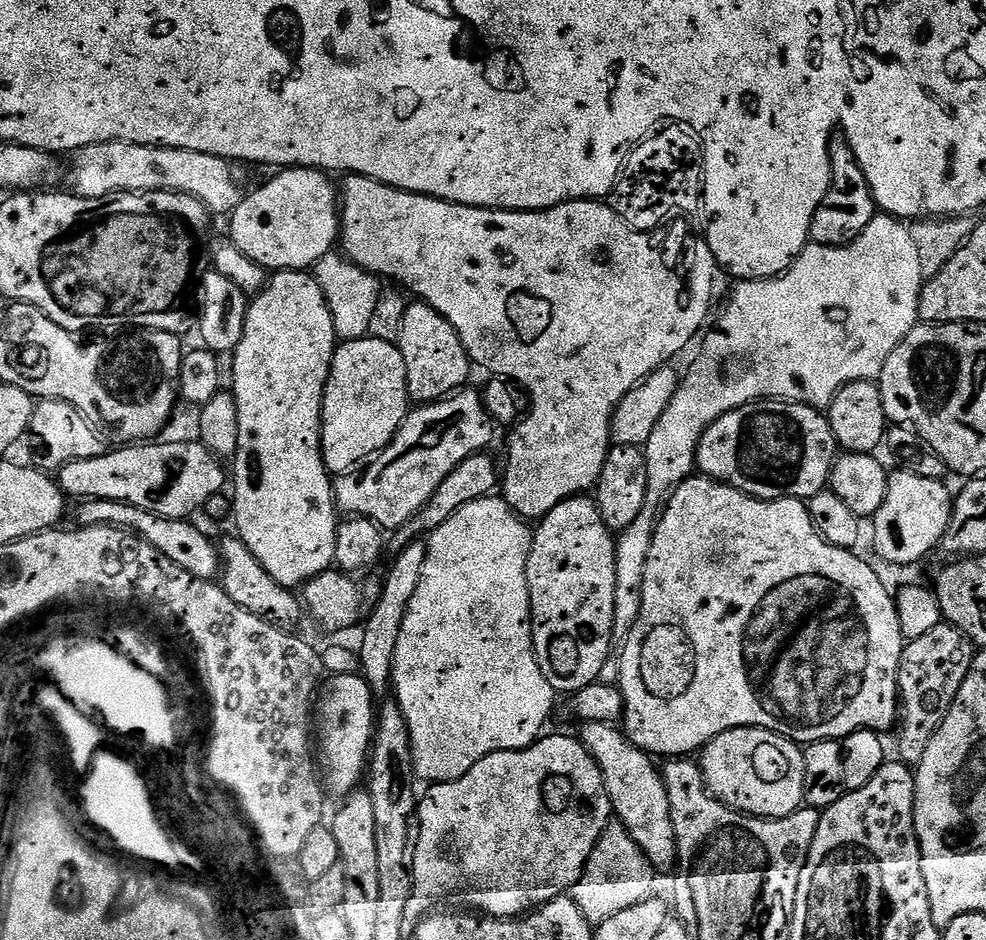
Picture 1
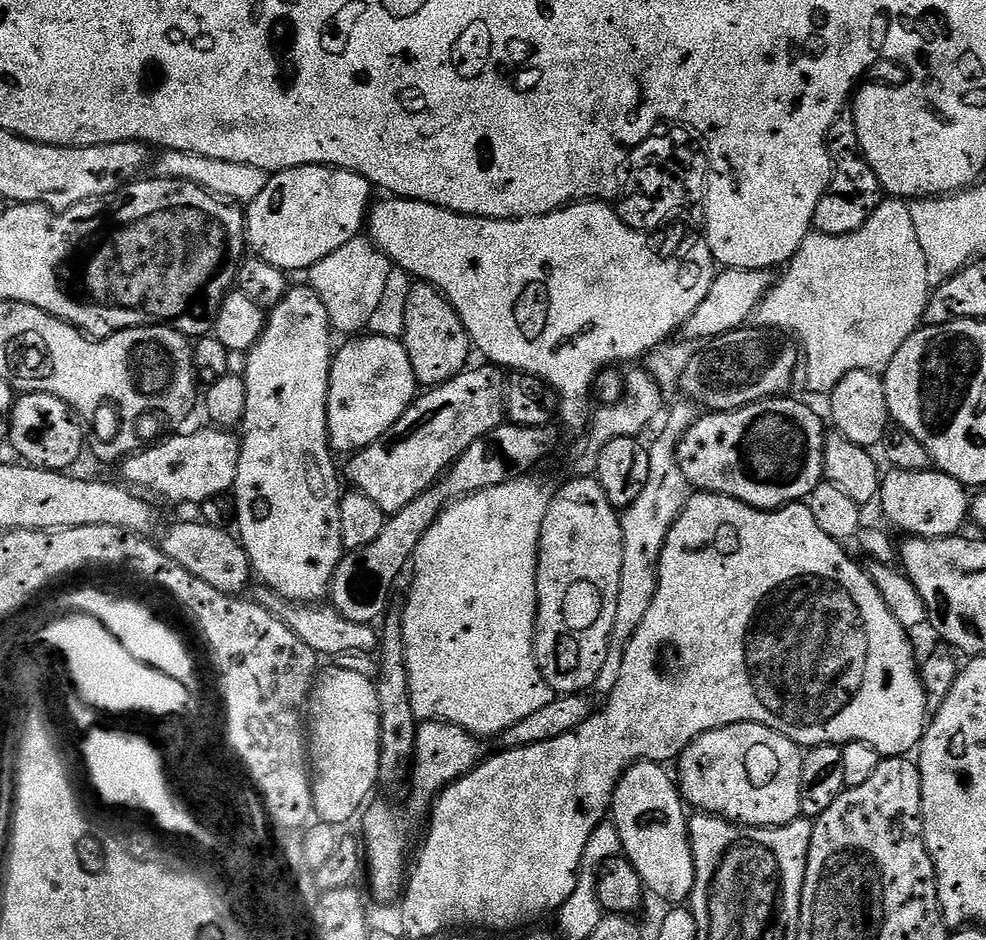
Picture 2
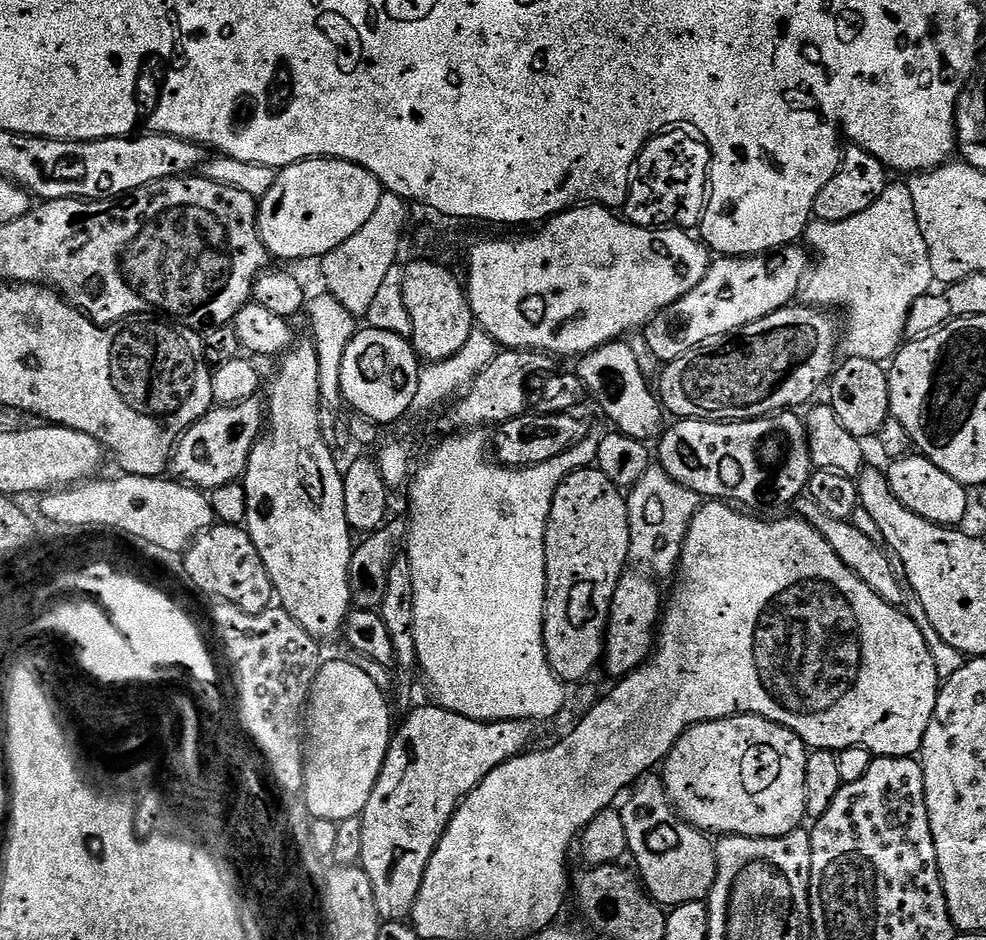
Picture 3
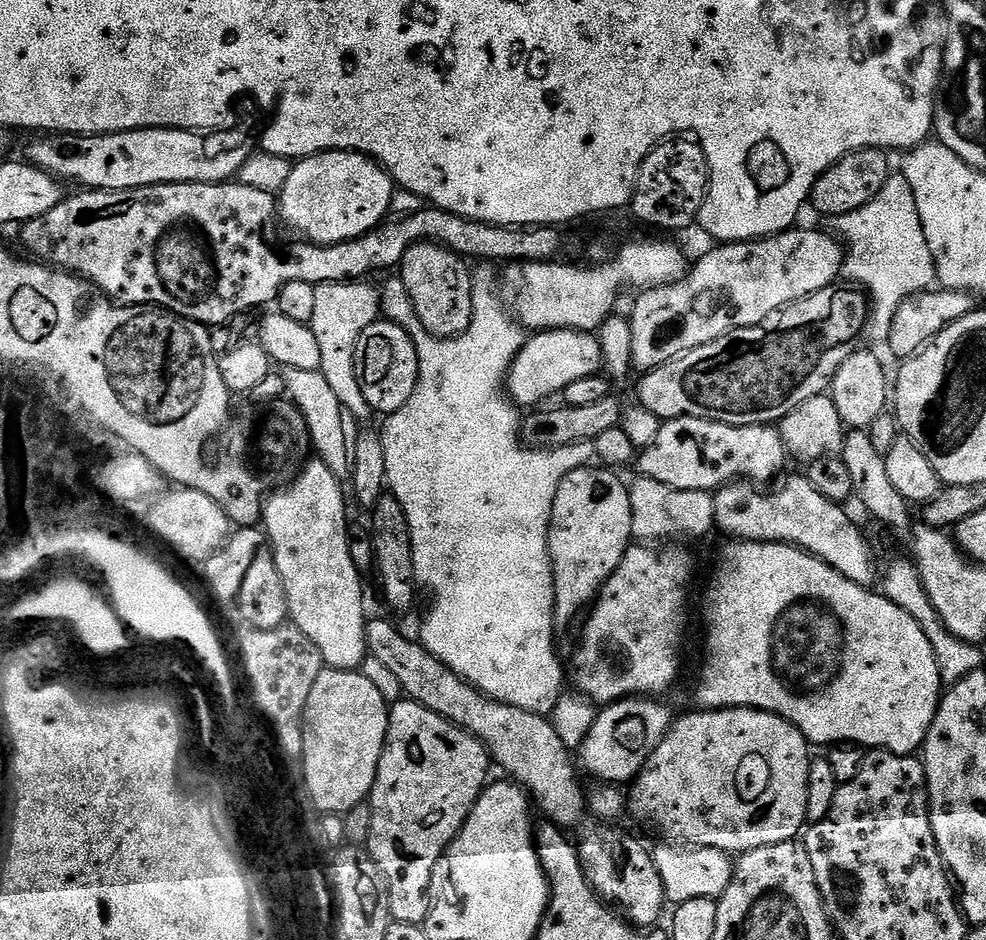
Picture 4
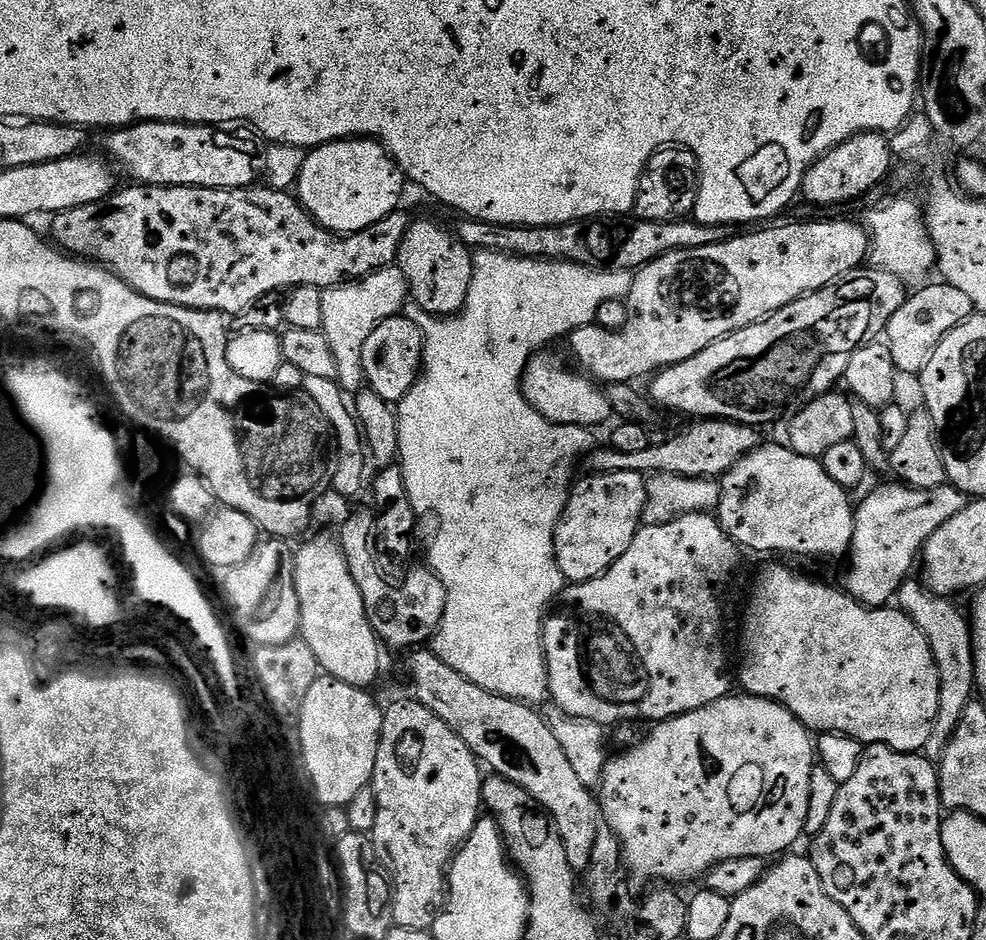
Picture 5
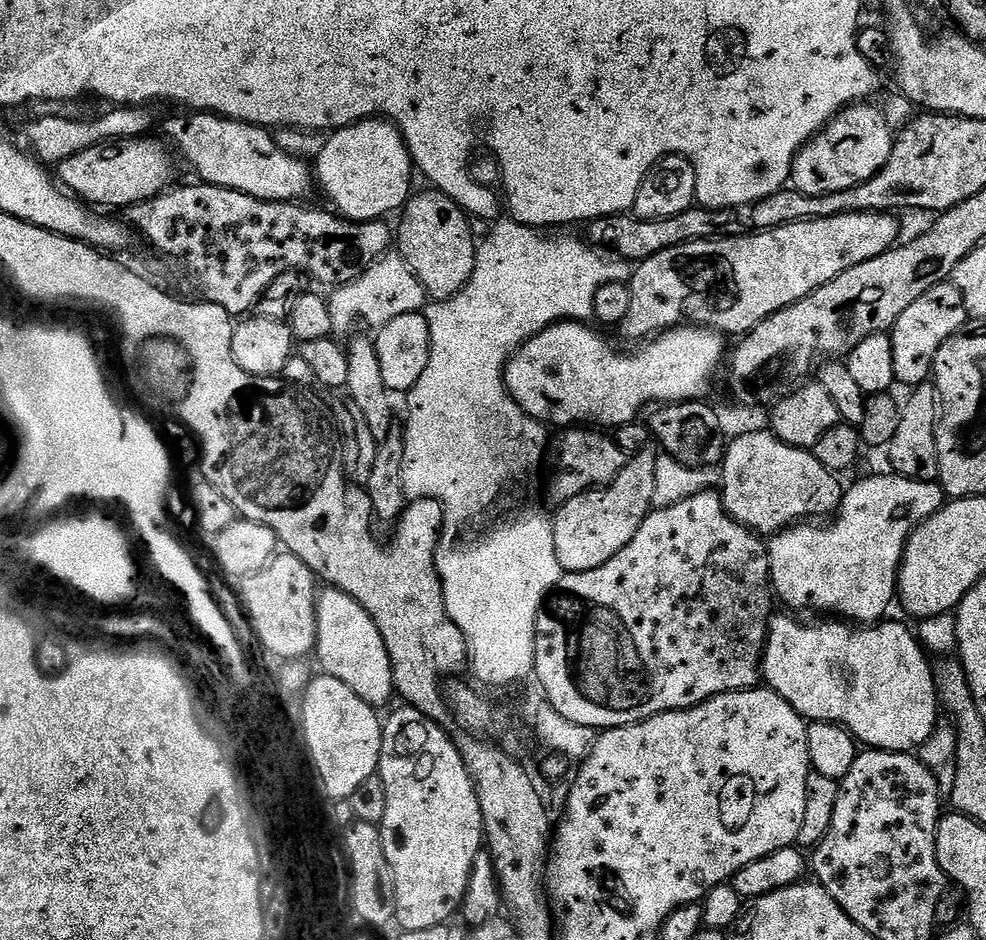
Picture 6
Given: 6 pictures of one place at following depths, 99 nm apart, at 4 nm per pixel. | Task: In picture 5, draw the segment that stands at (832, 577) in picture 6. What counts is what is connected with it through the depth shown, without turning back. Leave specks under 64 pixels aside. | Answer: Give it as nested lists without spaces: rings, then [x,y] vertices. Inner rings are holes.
[[[947,482],[937,488],[910,488],[907,484],[891,483],[881,483],[854,508],[854,538],[846,556],[848,573],[842,587],[868,608],[882,608],[897,599],[899,588],[909,579],[911,572],[908,571],[923,553],[930,534],[934,534],[942,522],[950,522],[958,510],[970,503],[969,497]]]

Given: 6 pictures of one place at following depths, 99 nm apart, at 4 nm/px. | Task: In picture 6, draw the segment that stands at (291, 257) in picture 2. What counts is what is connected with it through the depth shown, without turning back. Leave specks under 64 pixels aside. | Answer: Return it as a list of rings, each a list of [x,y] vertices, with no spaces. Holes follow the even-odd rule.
[[[387,118],[359,120],[348,128],[336,129],[325,139],[322,150],[314,157],[315,183],[333,204],[331,207],[345,220],[367,222],[391,217],[391,212],[399,213],[413,195],[412,176],[414,177],[414,165],[404,136]]]

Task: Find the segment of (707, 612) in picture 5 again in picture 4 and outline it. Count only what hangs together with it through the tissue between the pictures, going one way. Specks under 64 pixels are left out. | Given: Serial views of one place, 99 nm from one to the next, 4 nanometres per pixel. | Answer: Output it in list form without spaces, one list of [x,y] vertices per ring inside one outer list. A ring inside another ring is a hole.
[[[632,546],[624,556],[624,561],[610,574],[608,581],[600,590],[587,613],[588,621],[580,632],[580,641],[576,644],[576,653],[572,656],[572,680],[576,683],[575,691],[581,697],[587,698],[593,705],[607,706],[616,703],[618,700],[629,698],[660,698],[663,692],[668,692],[676,684],[680,676],[680,655],[684,652],[684,627],[688,624],[688,583],[692,580],[692,556],[680,546],[668,546],[665,552],[655,552],[652,546]]]

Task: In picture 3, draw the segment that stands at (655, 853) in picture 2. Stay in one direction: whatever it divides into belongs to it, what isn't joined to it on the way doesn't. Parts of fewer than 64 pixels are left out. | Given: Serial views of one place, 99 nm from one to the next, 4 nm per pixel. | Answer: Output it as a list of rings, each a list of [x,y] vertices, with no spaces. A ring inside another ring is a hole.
[[[649,774],[643,777],[631,789],[630,795],[632,797],[628,801],[627,799],[623,801],[624,808],[621,807],[619,813],[626,826],[628,852],[636,859],[635,871],[647,895],[661,906],[675,906],[695,900],[703,901],[716,881],[716,850],[713,841],[708,841],[711,839],[700,829],[680,819],[680,813],[672,807],[672,802],[668,798],[668,789],[664,787],[663,779],[659,775]]]

